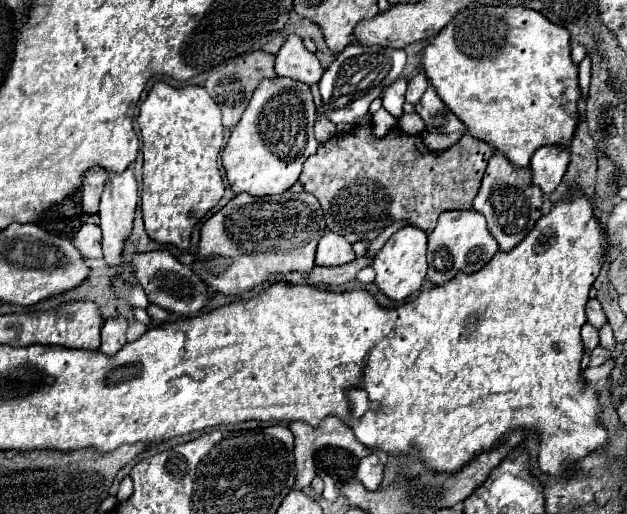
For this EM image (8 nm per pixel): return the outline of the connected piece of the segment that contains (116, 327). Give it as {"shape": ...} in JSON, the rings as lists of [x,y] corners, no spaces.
{"shape":[[[117,316],[117,318],[109,318],[105,320],[103,328],[101,328],[101,352],[105,352],[107,356],[113,356],[121,350],[121,346],[125,344],[125,330],[127,330],[127,320]]]}

